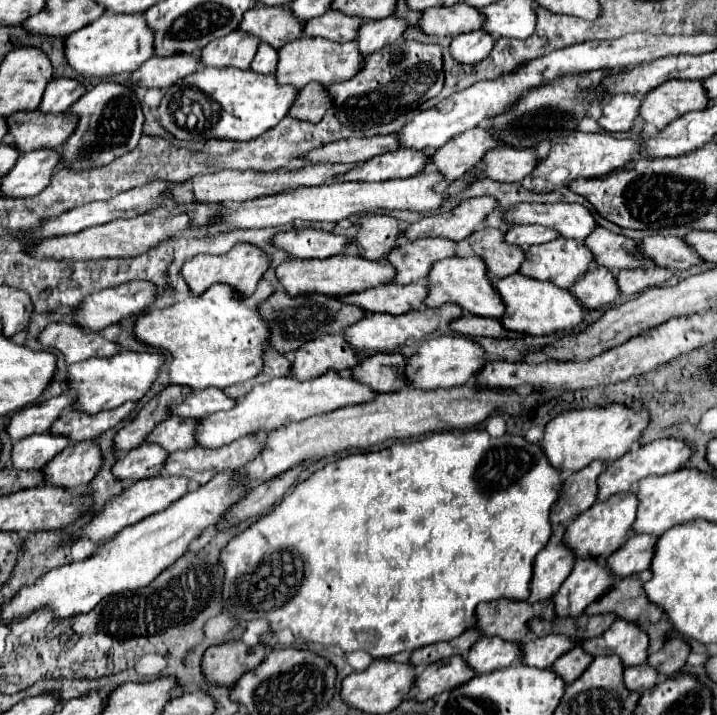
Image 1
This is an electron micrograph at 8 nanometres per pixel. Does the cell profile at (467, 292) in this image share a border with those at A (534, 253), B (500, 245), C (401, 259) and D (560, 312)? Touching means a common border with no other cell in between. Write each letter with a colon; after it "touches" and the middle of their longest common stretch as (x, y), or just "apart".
A: apart
B: touches (483, 264)
C: touches (435, 262)
D: touches (499, 298)

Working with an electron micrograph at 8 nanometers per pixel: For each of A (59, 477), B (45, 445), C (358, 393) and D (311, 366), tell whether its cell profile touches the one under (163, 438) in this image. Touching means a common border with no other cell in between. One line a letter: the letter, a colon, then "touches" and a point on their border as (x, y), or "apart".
A: apart
B: apart
C: touches (194, 432)
D: apart

